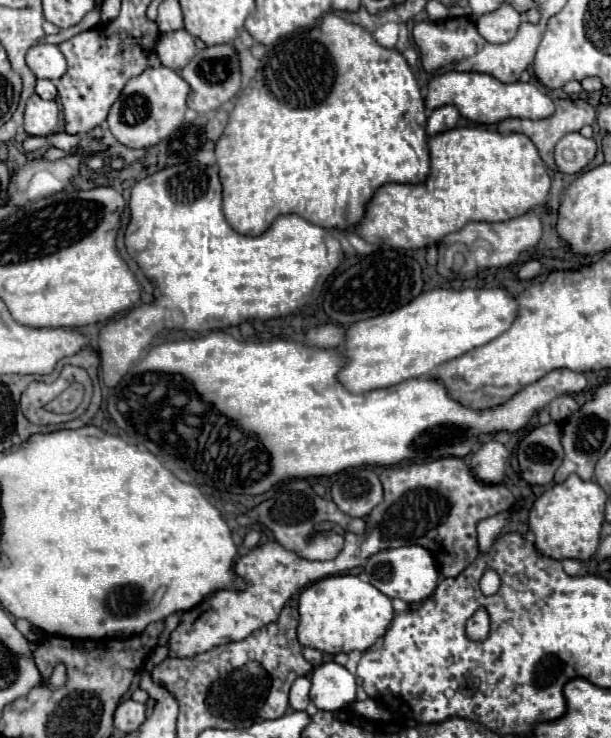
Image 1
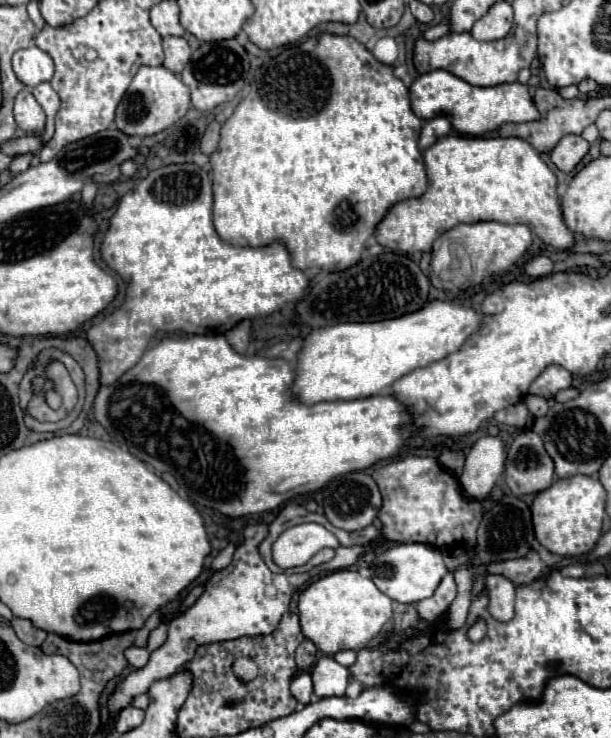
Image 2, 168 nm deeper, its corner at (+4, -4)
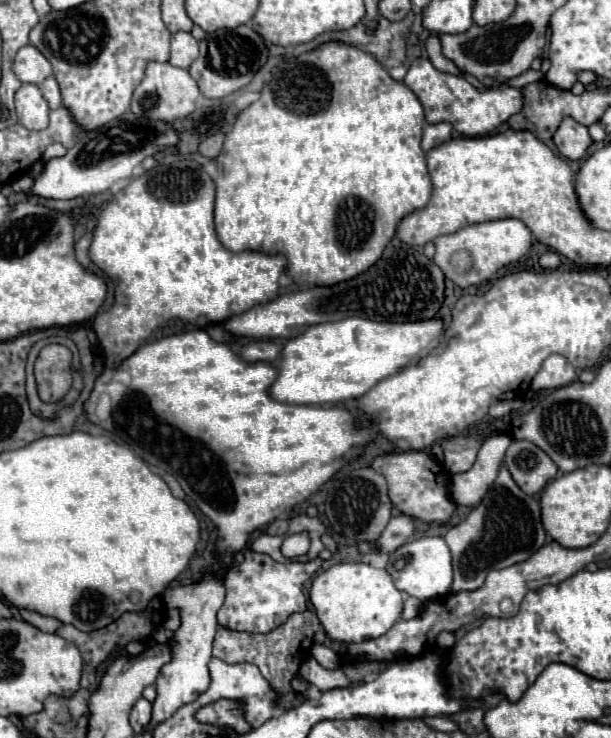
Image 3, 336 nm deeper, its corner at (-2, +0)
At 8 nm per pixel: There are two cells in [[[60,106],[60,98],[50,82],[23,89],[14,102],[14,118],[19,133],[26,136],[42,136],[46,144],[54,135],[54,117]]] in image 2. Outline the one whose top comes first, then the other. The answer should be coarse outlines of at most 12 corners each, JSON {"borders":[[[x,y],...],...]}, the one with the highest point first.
{"borders":[[[50,82],[31,88],[46,113],[42,143],[54,135],[54,117],[60,98]],[[30,88],[18,93],[14,118],[19,133],[41,135],[46,113]]]}

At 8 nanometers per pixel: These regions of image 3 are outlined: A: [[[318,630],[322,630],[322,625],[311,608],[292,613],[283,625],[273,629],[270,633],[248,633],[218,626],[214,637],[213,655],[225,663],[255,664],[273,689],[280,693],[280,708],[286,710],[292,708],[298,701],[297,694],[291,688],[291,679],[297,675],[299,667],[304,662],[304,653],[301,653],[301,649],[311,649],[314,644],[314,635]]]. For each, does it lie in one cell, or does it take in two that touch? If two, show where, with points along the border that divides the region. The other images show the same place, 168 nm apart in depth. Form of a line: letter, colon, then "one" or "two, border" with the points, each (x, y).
A: one

